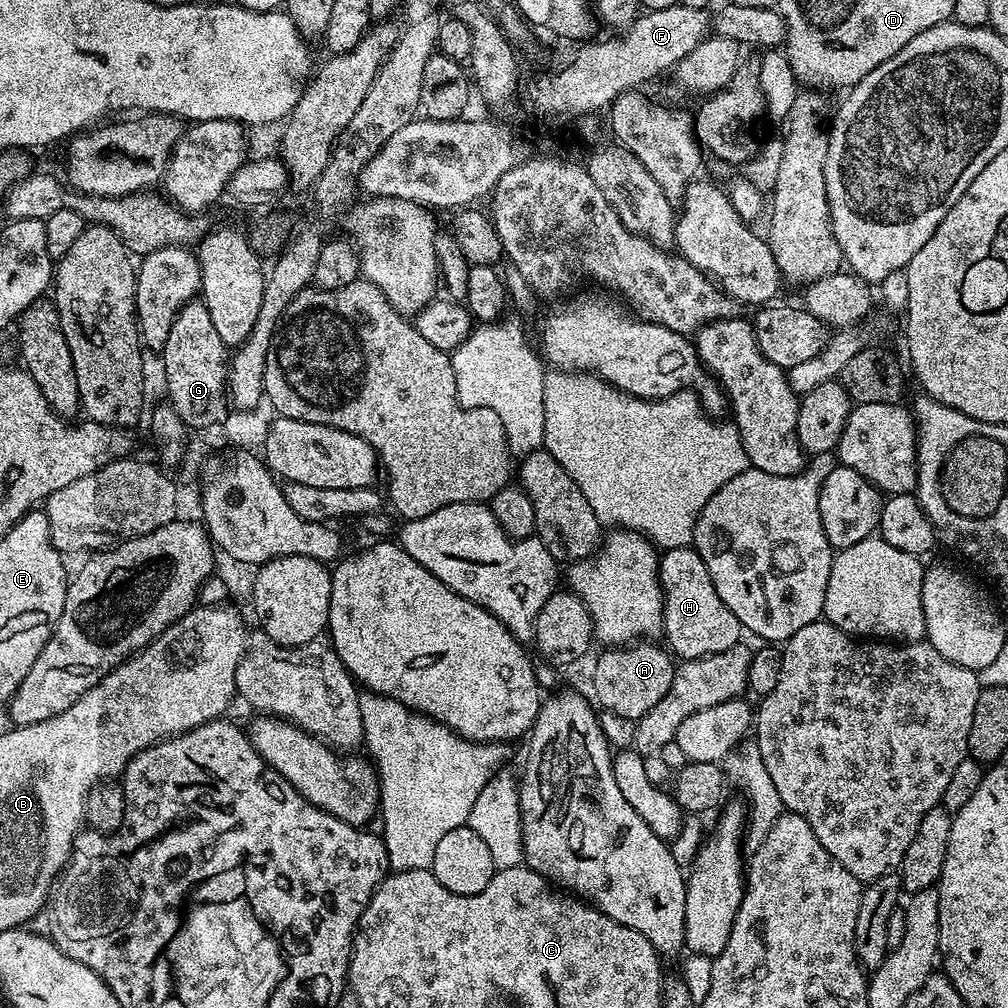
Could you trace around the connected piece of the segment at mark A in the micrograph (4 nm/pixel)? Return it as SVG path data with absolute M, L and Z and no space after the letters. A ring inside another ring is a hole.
M633 642L609 647L592 668L591 695L594 700L596 695L595 703L603 711L638 721L650 714L660 699L666 698L666 690L670 690L670 682L674 682L676 665L677 661L670 655L669 649L664 646L659 648L656 642Z

